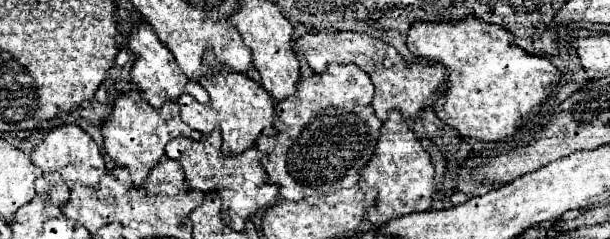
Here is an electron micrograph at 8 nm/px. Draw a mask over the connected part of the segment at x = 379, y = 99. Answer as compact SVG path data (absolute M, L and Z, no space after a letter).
M324 30L324 32L310 32L310 34L302 36L296 44L316 74L326 72L326 68L331 62L345 64L353 62L362 70L366 70L376 86L372 108L380 122L388 120L390 110L398 110L406 122L420 122L422 114L424 114L424 106L430 102L434 92L440 90L444 84L444 74L442 74L440 66L432 66L428 62L412 64L412 62L404 60L392 46L388 46L382 40L372 38L368 34Z

